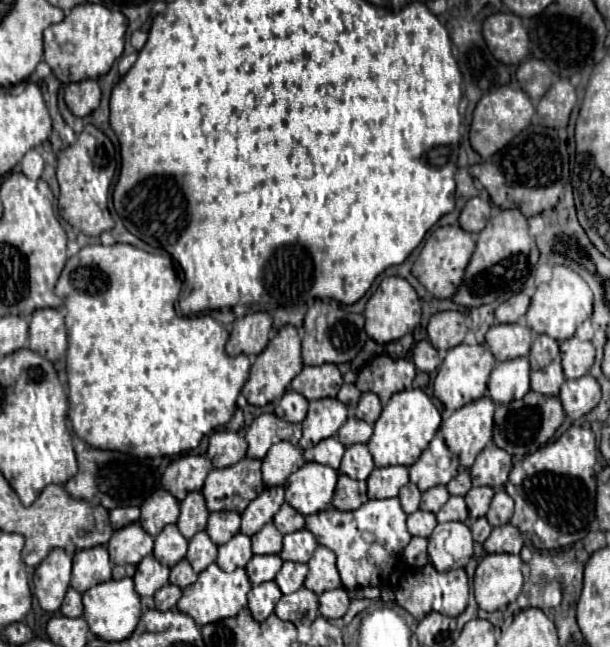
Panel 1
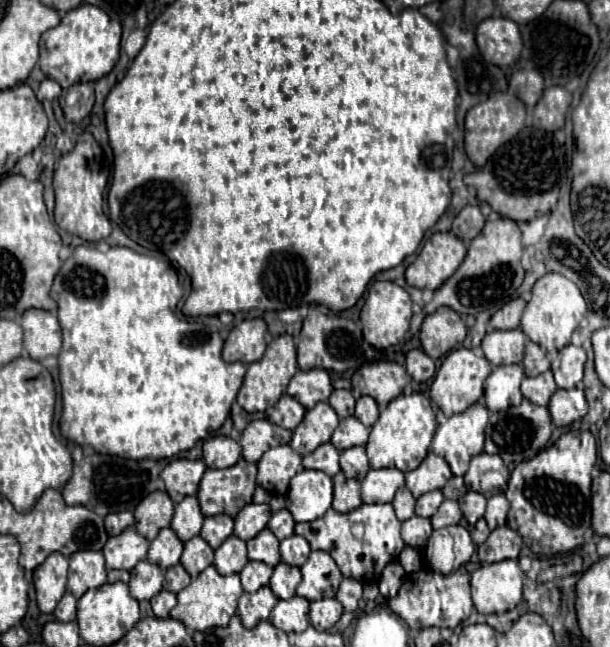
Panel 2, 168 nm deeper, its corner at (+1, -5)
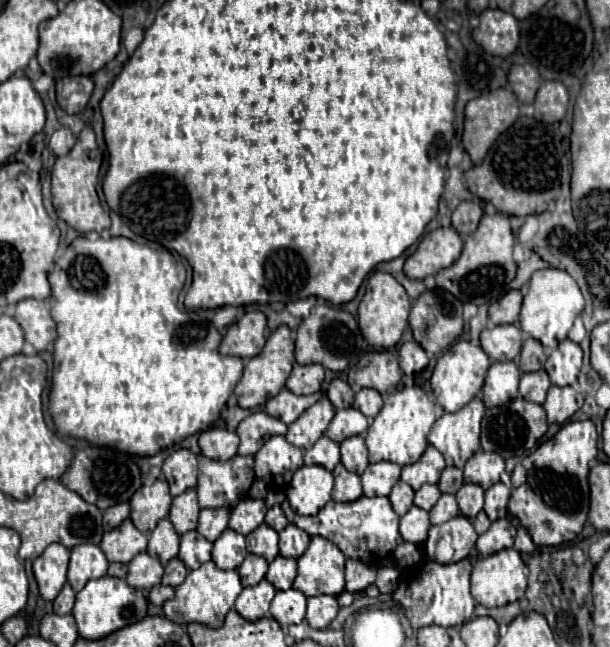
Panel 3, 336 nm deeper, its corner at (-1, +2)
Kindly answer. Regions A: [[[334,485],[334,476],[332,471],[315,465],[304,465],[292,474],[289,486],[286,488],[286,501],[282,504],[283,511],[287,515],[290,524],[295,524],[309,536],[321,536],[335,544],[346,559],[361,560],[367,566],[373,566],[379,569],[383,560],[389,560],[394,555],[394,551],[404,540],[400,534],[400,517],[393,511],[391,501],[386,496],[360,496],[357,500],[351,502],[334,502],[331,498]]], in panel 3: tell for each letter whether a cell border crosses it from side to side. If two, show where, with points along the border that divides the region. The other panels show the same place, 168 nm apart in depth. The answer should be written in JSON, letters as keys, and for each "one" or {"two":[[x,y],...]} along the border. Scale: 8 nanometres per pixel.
{"A":{"two":[[331,499],[312,515],[297,513],[287,504],[287,500]]}}

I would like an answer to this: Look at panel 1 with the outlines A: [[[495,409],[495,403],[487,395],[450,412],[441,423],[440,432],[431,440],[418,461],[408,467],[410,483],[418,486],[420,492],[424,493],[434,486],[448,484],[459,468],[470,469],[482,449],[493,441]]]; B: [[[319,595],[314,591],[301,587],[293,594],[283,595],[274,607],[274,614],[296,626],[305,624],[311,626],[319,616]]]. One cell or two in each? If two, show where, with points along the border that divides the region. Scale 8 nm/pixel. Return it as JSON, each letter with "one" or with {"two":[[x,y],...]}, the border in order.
{"A":{"two":[[440,432],[445,445],[458,460],[460,467]]},"B":"one"}

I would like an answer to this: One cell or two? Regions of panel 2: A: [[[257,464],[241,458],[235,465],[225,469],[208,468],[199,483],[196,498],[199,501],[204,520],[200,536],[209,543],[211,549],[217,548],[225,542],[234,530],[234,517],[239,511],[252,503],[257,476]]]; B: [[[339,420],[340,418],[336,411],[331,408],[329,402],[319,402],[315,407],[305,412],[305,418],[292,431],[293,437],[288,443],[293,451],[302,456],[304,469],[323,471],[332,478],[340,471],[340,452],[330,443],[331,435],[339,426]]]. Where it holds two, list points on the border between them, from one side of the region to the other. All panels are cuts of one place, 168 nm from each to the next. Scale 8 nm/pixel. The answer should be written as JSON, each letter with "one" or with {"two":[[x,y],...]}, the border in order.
{"A":{"two":[[204,516],[223,513],[229,514],[233,518]]},"B":{"two":[[329,442],[323,442],[311,452],[302,456]]}}

